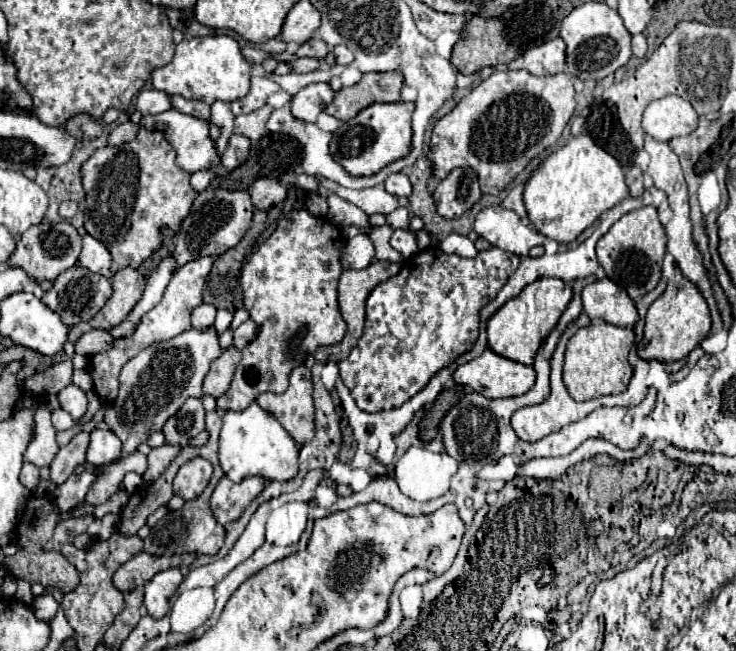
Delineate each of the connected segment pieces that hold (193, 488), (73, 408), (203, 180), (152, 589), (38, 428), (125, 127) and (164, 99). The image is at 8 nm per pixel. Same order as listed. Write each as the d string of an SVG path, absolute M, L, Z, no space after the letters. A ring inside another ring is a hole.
M196 457L184 463L173 480L173 493L185 501L198 497L212 477L212 463L208 459Z
M68 385L66 389L62 389L58 393L58 401L60 401L60 407L74 417L74 421L78 421L88 409L86 393L76 385Z
M214 167L214 169L206 169L206 173L194 173L192 179L190 179L190 185L192 185L196 191L204 191L214 177L216 177L216 167Z
M166 569L162 573L156 573L144 585L144 605L150 617L162 619L170 611L170 601L180 583L182 583L182 573L178 569Z
M42 405L36 411L36 419L34 419L34 439L30 441L26 453L24 453L24 461L34 463L36 467L44 467L50 465L54 455L58 451L58 443L56 443L56 429L50 421L50 411Z
M126 121L126 123L118 125L118 127L110 133L110 137L108 137L108 145L122 145L122 143L132 141L132 139L136 137L138 129L140 129L140 127L138 127L136 123L132 123L132 121Z
M144 89L140 91L136 99L136 109L142 115L156 115L162 111L168 111L170 105L170 95L166 91L156 91L156 89Z

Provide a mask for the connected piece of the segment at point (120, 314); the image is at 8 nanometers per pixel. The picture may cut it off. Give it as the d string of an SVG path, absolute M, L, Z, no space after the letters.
M126 267L118 271L112 277L112 297L106 301L106 305L86 323L78 323L70 329L68 339L76 341L82 333L92 331L92 329L112 329L114 325L122 323L128 313L134 309L134 305L140 301L142 291L144 291L146 279L132 267Z

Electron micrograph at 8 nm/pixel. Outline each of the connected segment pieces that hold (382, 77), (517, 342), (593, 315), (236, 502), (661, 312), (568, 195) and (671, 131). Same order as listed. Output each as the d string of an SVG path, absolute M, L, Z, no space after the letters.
M398 71L364 73L356 85L340 89L334 95L334 101L324 111L340 121L350 121L360 109L372 103L400 101L400 87L402 75Z
M544 277L530 285L526 285L518 297L506 301L486 323L486 335L488 335L488 349L498 353L500 357L506 357L510 361L518 361L522 365L532 365L534 355L540 347L540 343L546 339L546 335L556 325L558 317L566 309L568 301L572 299L572 287L566 285L562 279Z
M608 277L598 279L582 289L582 307L590 319L604 319L612 325L632 327L638 321L636 307L626 289L620 289Z
M256 475L246 477L240 483L222 477L210 499L210 509L214 513L214 519L220 525L228 525L236 521L262 489L264 489L264 479Z
M676 269L676 275L674 279L668 281L666 291L648 307L644 337L636 351L646 361L656 359L662 363L672 363L672 361L684 359L692 349L696 349L708 331L710 331L710 313L708 313L706 301L702 299L696 285L692 285Z
M578 135L568 145L552 151L532 173L524 189L524 207L534 229L560 245L576 241L606 209L628 195L620 163L598 147L588 135Z
M678 95L652 101L642 117L642 129L656 141L670 141L696 129L698 115L694 107Z

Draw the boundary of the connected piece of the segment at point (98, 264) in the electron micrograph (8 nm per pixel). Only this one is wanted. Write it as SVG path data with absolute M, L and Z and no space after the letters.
M92 235L82 237L82 253L80 253L78 265L82 265L84 269L88 269L92 273L98 273L98 275L104 275L106 279L110 279L112 277L110 261L112 259L110 259L108 249L98 239L94 239Z

